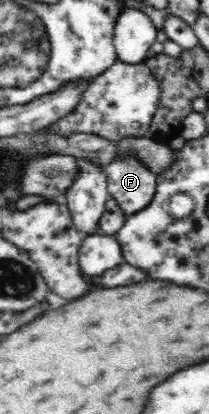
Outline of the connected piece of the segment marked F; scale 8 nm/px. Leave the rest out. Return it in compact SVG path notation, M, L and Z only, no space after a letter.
M132 151L116 152L105 172L110 197L126 215L150 205L156 191L156 175Z

